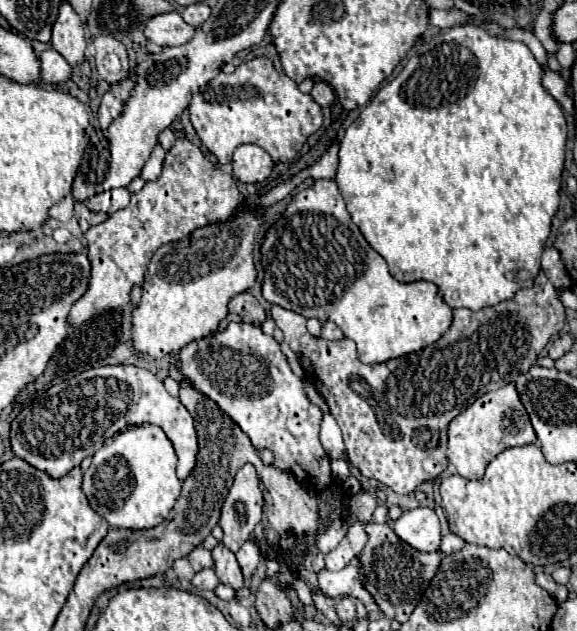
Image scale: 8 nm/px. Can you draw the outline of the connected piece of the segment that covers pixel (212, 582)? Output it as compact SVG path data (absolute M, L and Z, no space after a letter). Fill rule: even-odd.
M203 569L203 571L195 573L195 577L191 579L191 583L197 589L215 589L219 585L219 579L217 579L217 575L215 575L213 569Z

